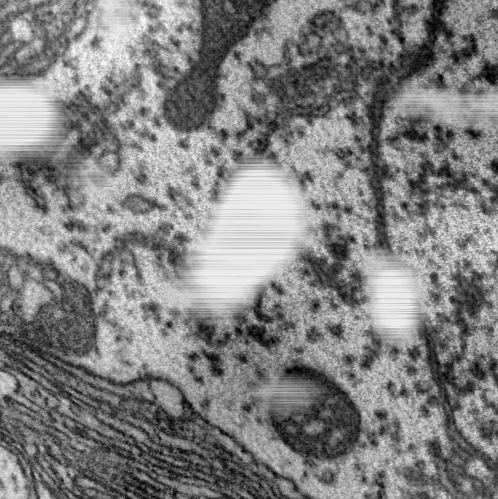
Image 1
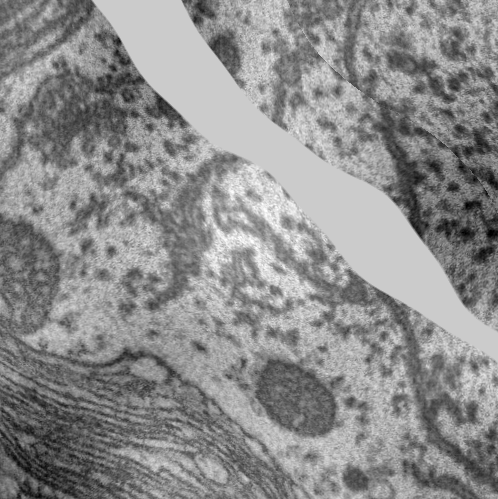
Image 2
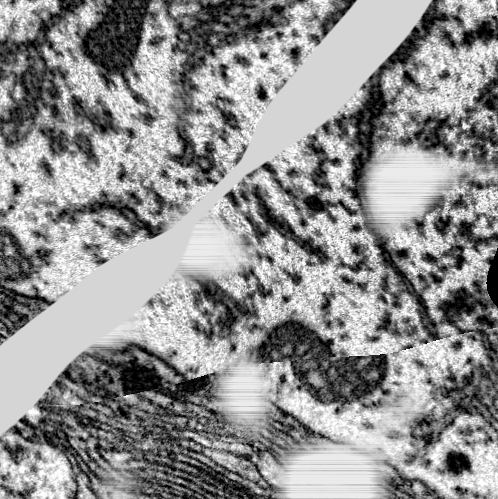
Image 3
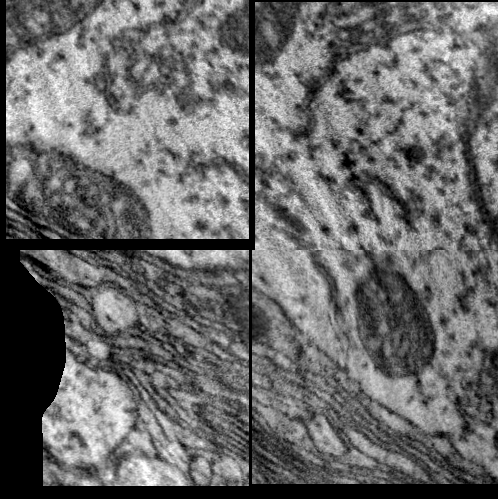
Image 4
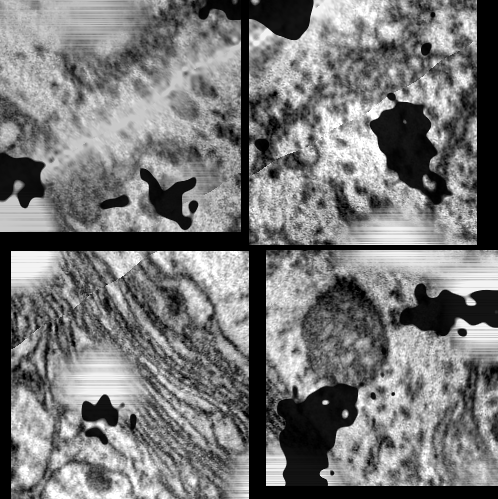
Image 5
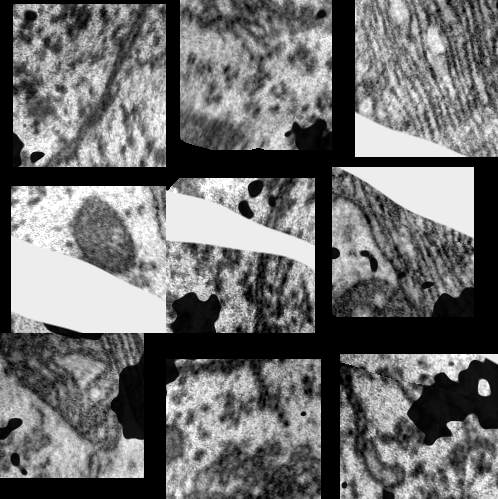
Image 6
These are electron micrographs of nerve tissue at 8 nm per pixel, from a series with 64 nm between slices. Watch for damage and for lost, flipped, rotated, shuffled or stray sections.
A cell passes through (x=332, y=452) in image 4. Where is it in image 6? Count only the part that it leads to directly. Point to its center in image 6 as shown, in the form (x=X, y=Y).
(x=398, y=11)

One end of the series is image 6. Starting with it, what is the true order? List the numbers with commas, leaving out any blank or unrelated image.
6, 2, 1, 5, 3, 4

